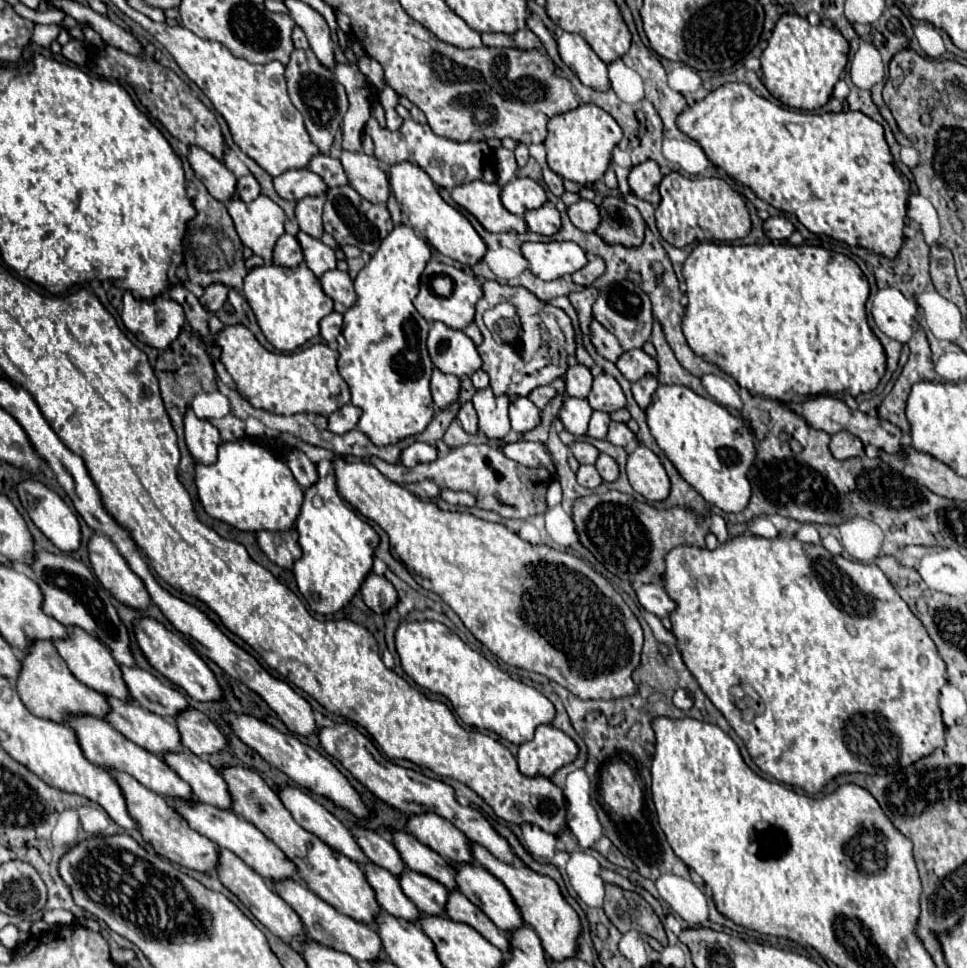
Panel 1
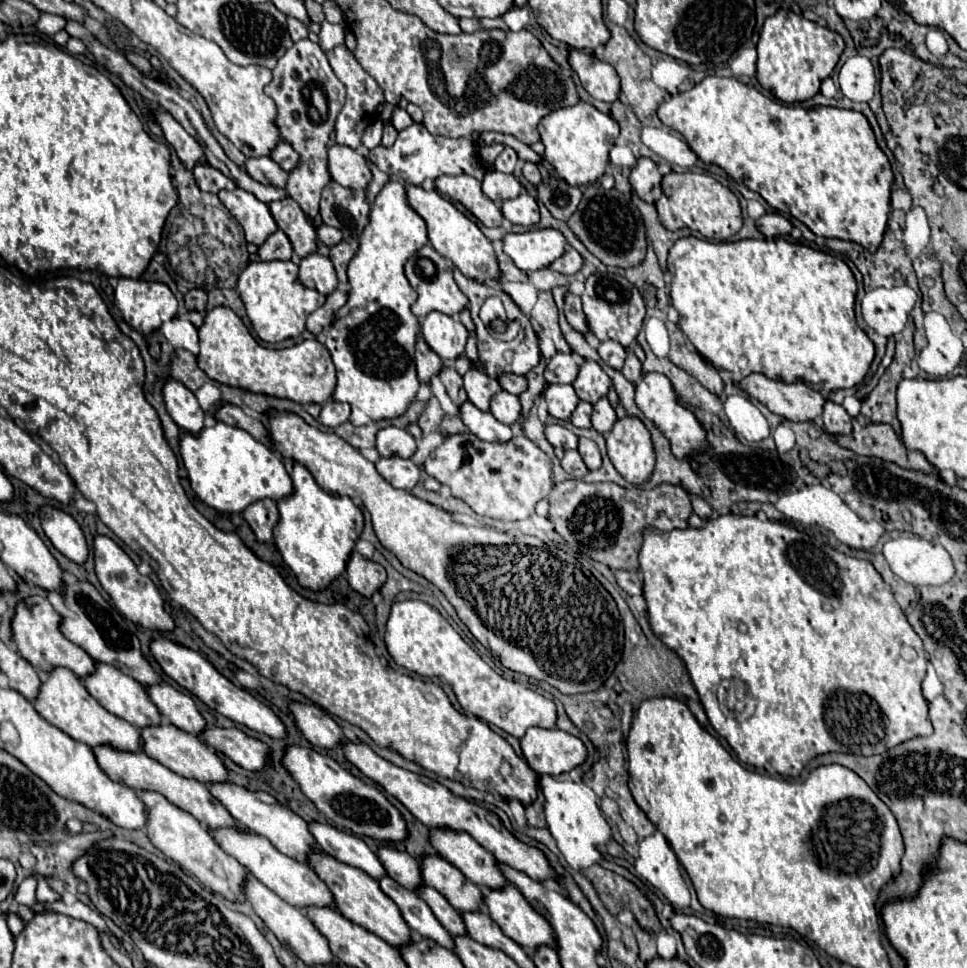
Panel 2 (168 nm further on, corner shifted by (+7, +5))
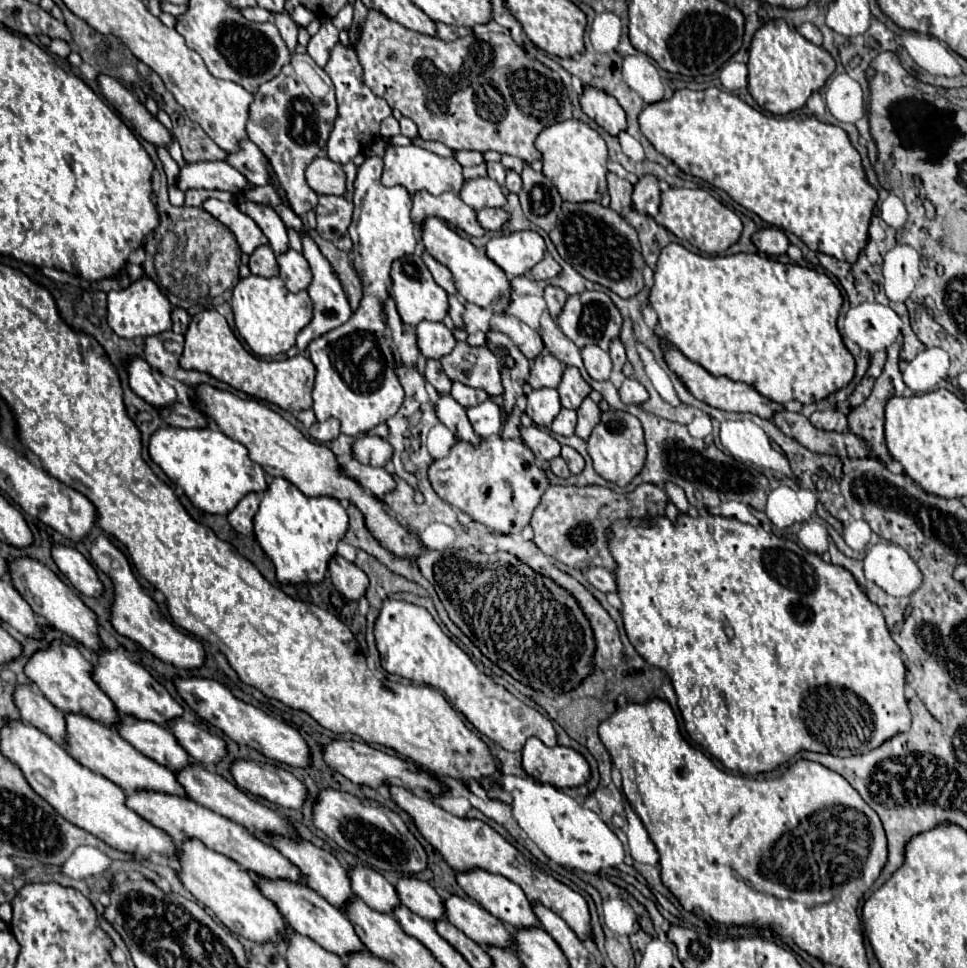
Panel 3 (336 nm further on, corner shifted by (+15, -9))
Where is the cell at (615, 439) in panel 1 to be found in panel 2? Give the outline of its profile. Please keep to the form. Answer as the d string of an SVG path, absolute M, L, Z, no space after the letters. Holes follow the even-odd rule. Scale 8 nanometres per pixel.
M603 396L601 400L597 400L593 404L593 414L591 414L591 426L601 432L601 434L607 434L611 430L611 426L615 424L617 416L615 416L615 410L613 406L609 404L607 396Z

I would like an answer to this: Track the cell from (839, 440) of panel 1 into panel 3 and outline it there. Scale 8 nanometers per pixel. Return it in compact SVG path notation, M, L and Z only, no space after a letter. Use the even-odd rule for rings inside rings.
M823 410L823 412L813 412L809 416L811 424L815 428L827 430L827 432L843 432L847 428L847 418L839 410Z

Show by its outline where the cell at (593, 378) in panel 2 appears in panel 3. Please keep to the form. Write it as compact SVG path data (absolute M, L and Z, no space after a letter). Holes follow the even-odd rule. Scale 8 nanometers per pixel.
M571 366L571 368L565 370L561 386L557 388L557 392L559 392L561 404L565 408L577 410L583 404L583 400L591 394L591 386L583 380L583 376L579 374L579 370Z

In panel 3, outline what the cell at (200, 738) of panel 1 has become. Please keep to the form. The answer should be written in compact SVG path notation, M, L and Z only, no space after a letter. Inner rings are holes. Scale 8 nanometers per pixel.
M233 760L231 774L239 788L285 808L301 808L307 794L305 786L291 772L275 764Z

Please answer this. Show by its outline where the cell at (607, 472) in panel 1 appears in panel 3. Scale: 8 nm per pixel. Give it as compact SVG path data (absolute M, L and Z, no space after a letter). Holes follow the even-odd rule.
M563 446L563 448L561 448L561 456L563 456L563 460L567 462L571 474L583 472L585 460L583 460L583 456L581 456L577 450L573 450L573 448L569 448L569 446Z

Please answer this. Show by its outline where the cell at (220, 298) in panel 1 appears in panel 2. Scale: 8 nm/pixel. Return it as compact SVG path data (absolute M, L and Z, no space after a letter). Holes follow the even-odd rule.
M193 288L185 294L185 308L187 310L195 310L195 312L205 314L205 306L207 306L207 294L203 290Z

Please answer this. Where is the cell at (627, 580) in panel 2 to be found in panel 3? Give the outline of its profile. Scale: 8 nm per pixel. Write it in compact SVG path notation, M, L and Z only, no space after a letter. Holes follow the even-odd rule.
M589 568L589 570L585 570L583 574L585 574L585 578L587 578L597 590L601 590L603 594L617 592L617 580L615 580L615 576L613 576L609 570L605 570L605 568Z

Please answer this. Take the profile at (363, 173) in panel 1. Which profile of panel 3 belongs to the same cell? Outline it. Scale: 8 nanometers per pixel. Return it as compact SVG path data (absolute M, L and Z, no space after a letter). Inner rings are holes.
M315 158L307 170L307 184L321 196L321 194L335 194L343 196L345 194L345 172L343 166L329 160L329 158Z

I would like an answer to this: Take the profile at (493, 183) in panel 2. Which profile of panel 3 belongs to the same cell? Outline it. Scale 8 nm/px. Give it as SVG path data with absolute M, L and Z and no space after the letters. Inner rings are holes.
M475 178L467 180L459 192L461 200L469 204L473 210L481 210L487 206L505 206L507 198L501 192L501 186L491 178Z

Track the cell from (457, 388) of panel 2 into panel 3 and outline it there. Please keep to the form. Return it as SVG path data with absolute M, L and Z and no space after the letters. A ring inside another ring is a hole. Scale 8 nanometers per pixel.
M427 360L427 370L425 370L427 382L439 392L439 394L449 394L451 392L451 380L447 374L441 370L441 362L437 360Z

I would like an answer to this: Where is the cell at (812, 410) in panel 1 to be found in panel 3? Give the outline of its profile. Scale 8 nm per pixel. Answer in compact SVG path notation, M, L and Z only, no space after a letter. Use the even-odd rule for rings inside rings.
M665 344L663 348L665 348L667 366L681 378L681 382L685 382L685 386L689 386L689 392L691 392L697 400L703 400L703 402L707 402L709 406L715 406L715 408L725 410L725 412L751 412L751 414L757 414L759 418L765 418L765 420L771 420L773 414L785 410L783 404L765 398L763 394L759 394L755 388L751 388L751 386L745 384L745 382L733 382L733 380L729 380L729 378L715 378L715 376L711 376L705 368L701 368L699 364L687 360L675 346Z

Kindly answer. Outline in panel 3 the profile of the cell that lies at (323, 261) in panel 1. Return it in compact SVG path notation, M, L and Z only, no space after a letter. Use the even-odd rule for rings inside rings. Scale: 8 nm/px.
M237 198L237 204L241 206L241 210L245 210L245 214L249 214L257 222L257 226L261 226L261 232L269 238L269 244L275 254L287 252L289 248L287 228L273 208L253 206L253 202L241 202L241 198Z

